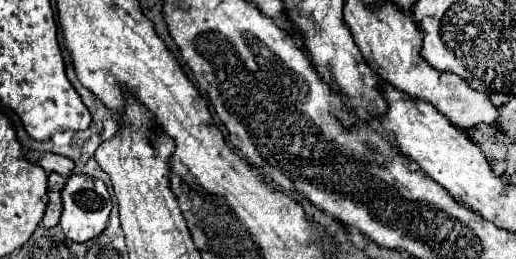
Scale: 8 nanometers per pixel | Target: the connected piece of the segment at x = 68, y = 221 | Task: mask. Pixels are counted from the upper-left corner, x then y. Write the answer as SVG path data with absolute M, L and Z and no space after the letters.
M86 174L70 176L70 180L66 182L66 186L62 190L62 204L64 204L64 210L60 216L60 228L74 242L88 242L88 240L96 238L104 230L110 210L112 210L112 200L106 190L106 184L102 180L86 176Z

